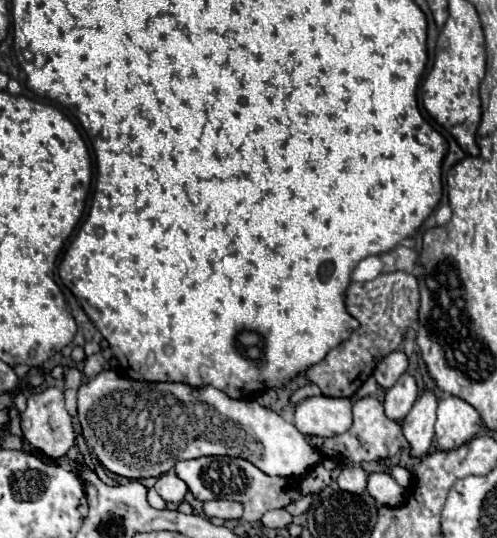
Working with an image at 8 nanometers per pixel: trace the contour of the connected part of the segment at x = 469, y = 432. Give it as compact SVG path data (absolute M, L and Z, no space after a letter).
M448 396L438 402L436 442L442 450L452 450L470 442L480 434L480 430L480 414L462 398Z

